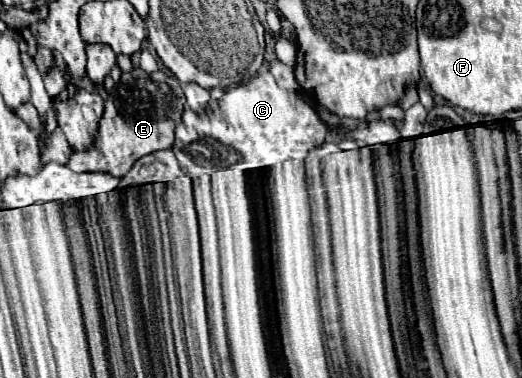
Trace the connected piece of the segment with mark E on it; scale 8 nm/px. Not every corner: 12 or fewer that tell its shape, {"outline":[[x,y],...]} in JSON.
{"outline":[[123,73],[95,149],[69,169],[123,177],[173,145],[183,91],[173,75]]}

